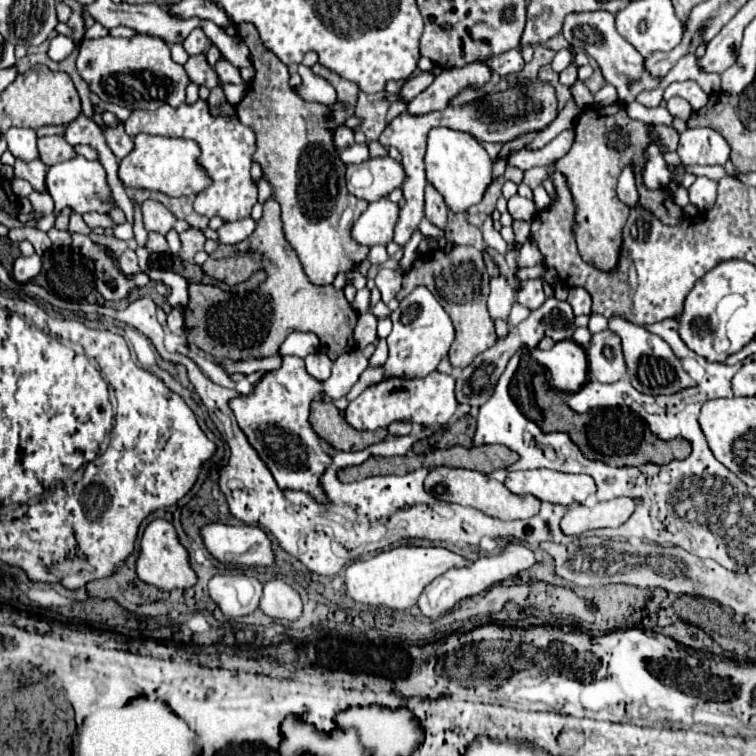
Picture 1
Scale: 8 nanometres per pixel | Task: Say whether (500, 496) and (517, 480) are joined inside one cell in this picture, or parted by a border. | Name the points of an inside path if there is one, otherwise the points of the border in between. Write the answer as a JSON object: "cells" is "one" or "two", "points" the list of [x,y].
{"cells":"two","points":[[504,482],[504,485],[512,493],[521,496],[532,494],[541,502]]}

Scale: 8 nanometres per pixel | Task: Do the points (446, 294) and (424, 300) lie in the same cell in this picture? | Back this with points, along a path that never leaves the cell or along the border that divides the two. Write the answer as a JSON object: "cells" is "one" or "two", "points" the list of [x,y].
{"cells":"two","points":[[398,301],[405,299],[419,286],[427,287],[436,296],[436,299],[442,304],[455,327],[455,339],[448,351],[447,357]]}

